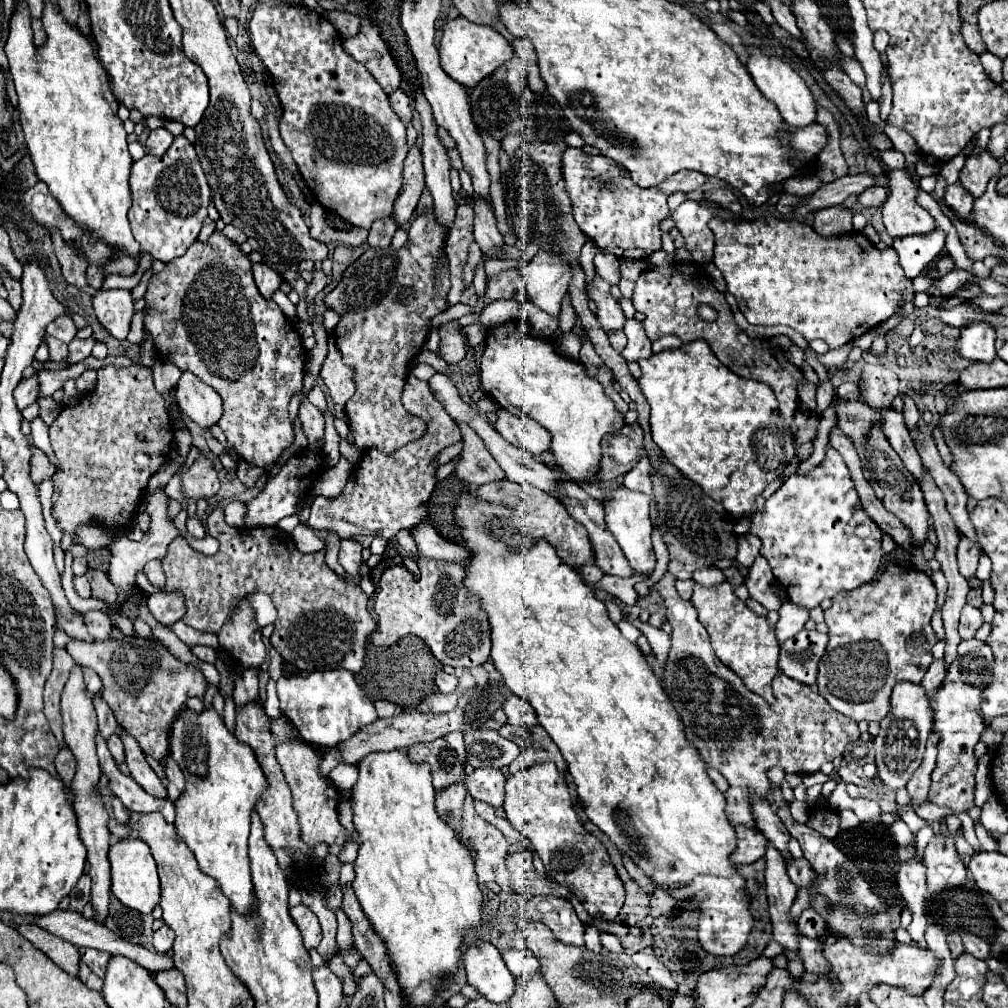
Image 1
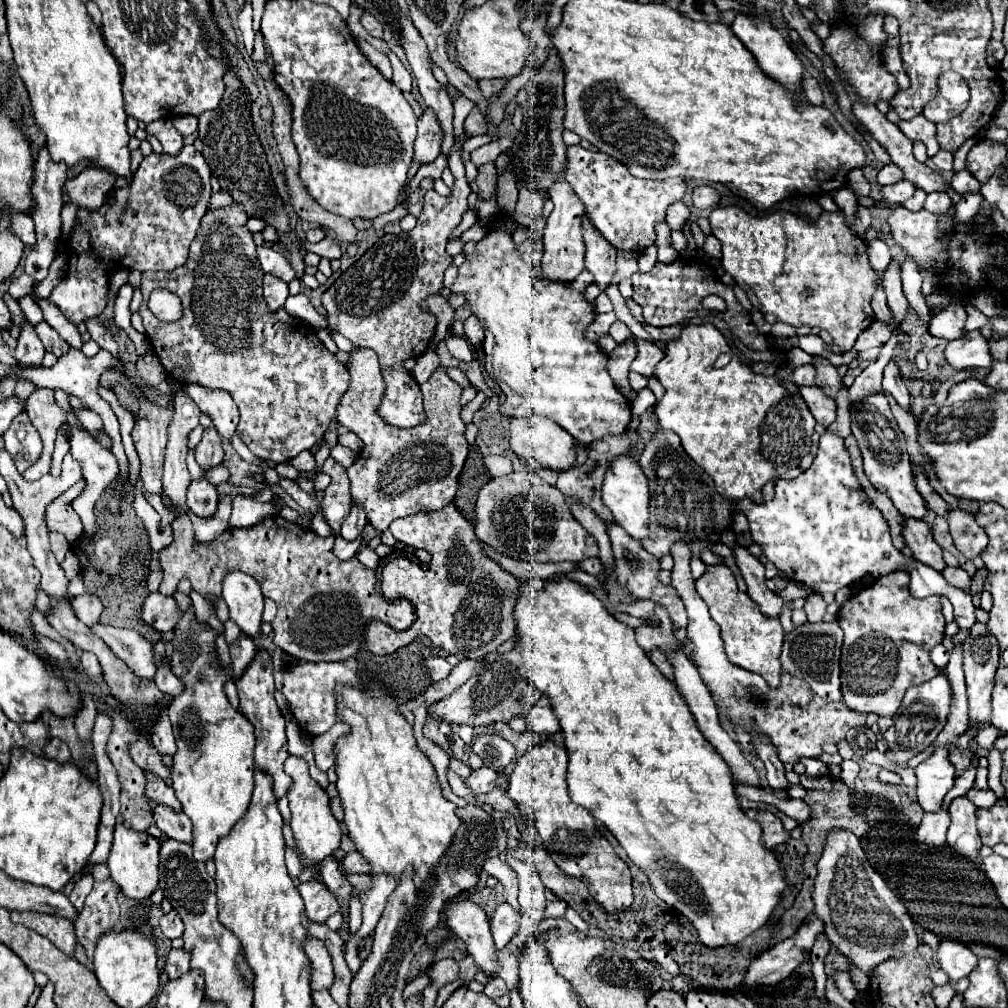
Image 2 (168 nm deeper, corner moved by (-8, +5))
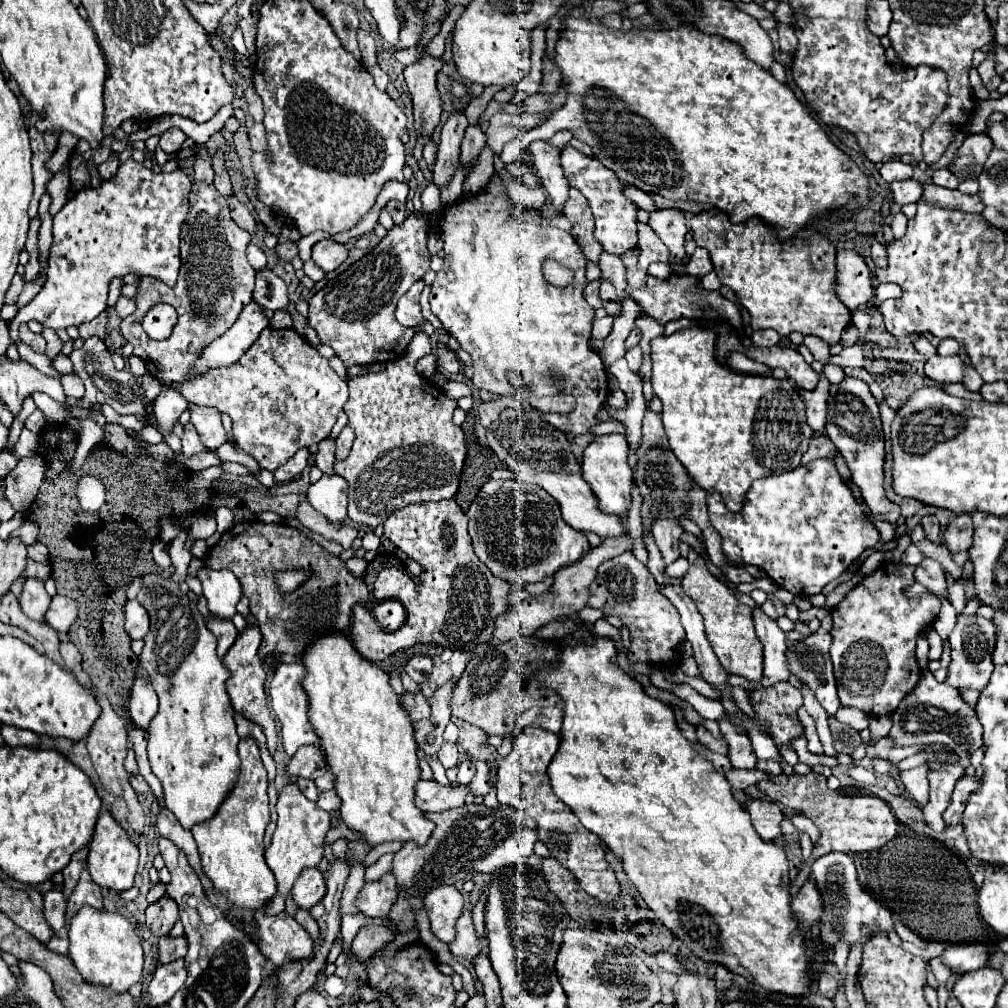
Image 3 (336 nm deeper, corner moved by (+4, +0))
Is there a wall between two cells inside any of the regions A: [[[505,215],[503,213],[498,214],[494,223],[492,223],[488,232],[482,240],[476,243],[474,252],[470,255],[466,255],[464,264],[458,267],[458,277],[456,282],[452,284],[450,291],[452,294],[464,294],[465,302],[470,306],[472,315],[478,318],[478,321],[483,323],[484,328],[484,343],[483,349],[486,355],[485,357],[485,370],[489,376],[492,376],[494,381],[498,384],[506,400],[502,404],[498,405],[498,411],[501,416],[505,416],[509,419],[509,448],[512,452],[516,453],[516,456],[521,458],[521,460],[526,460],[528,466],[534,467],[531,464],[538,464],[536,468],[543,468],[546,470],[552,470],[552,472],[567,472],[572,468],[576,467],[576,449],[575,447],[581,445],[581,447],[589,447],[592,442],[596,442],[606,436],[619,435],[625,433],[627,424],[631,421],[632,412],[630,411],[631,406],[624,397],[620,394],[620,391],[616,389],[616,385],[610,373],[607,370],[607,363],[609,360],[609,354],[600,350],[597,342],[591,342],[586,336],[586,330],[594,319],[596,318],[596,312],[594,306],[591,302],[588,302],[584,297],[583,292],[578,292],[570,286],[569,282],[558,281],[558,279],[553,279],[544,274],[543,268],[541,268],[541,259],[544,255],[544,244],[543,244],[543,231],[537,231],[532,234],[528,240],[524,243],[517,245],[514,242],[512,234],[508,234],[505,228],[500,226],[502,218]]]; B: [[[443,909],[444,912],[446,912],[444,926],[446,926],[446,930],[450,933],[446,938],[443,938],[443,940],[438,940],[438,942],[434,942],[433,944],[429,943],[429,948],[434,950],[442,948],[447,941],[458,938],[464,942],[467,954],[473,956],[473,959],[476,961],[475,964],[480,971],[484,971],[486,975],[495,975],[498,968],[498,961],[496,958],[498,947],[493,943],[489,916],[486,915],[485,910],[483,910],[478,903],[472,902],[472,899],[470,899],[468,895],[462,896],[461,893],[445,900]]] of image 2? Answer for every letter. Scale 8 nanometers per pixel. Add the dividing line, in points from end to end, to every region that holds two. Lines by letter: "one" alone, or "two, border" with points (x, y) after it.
A: two, border (509, 419), (530, 414), (546, 415), (560, 425), (577, 445)
B: one

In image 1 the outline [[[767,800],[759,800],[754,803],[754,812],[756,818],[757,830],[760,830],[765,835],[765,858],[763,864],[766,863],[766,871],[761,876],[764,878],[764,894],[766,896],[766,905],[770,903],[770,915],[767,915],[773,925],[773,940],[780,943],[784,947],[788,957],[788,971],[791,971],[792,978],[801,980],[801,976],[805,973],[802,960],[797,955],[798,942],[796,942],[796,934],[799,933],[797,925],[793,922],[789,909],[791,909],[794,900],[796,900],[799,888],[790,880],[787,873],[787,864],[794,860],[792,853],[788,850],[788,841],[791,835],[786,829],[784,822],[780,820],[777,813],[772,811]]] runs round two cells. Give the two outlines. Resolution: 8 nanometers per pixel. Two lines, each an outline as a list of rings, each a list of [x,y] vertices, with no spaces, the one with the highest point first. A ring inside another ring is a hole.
[[[759,800],[754,803],[757,830],[760,830],[767,841],[776,846],[776,849],[783,855],[785,862],[794,860],[792,853],[788,850],[788,841],[791,835],[786,829],[784,822],[780,820],[777,813],[772,811],[767,800]]]
[[[765,840],[765,858],[763,864],[766,863],[766,871],[761,876],[764,878],[764,894],[766,896],[766,905],[770,903],[770,915],[767,915],[773,925],[773,940],[780,943],[784,947],[785,953],[788,957],[788,971],[791,971],[792,978],[801,980],[801,976],[805,973],[804,966],[802,966],[802,960],[797,955],[798,942],[796,942],[796,934],[799,933],[797,925],[793,922],[789,909],[791,909],[794,900],[796,900],[799,888],[790,880],[790,876],[787,873],[787,862],[780,851],[776,849],[775,845],[772,845],[770,841]]]

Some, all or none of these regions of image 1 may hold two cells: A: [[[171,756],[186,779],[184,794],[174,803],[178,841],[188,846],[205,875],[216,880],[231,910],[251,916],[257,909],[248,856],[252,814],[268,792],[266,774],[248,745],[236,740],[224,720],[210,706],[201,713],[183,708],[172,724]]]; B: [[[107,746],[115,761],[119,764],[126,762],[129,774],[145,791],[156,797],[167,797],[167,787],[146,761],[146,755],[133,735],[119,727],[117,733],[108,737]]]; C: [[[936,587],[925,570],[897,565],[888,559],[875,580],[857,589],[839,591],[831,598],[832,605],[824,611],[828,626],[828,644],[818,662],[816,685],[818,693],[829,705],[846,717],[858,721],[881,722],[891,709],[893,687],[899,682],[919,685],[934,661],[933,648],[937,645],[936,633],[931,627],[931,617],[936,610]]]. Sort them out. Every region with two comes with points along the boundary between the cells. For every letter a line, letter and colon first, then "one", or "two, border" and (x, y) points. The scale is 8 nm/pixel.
A: one
B: two, border (116, 734), (122, 743), (125, 761)
C: one

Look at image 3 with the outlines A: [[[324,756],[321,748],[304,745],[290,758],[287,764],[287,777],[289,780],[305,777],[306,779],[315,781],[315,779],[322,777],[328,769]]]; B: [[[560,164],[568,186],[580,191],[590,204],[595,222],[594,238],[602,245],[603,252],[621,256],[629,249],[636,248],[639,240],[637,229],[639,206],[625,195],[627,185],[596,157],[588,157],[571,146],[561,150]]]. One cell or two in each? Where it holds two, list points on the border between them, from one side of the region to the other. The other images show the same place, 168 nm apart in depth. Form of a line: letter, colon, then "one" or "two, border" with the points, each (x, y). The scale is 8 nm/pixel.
A: one
B: one

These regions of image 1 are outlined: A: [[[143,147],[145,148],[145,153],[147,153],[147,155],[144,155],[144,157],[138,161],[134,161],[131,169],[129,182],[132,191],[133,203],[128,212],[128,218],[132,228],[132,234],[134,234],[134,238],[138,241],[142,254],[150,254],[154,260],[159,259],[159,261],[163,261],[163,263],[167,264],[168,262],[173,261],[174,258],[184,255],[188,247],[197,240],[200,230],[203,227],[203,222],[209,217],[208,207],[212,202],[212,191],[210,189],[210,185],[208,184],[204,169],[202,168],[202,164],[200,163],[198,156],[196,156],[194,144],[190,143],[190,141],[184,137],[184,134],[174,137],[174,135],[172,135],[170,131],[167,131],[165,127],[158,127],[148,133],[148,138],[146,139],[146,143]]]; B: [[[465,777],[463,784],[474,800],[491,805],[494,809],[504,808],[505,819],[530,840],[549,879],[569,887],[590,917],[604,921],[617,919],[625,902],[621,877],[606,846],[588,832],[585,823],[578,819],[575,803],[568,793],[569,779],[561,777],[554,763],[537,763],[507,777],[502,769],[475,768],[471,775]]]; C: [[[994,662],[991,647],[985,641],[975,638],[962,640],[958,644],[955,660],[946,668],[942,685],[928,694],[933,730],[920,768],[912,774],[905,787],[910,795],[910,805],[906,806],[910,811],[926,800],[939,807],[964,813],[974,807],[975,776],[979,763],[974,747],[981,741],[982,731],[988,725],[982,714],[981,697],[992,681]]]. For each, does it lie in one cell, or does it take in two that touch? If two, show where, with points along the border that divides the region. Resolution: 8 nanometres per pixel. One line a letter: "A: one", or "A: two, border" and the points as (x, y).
A: two, border (174, 137), (162, 154), (147, 154)
B: two, border (509, 776), (504, 785), (503, 806)
C: two, border (933, 730), (937, 736), (936, 760), (930, 773), (927, 799)

